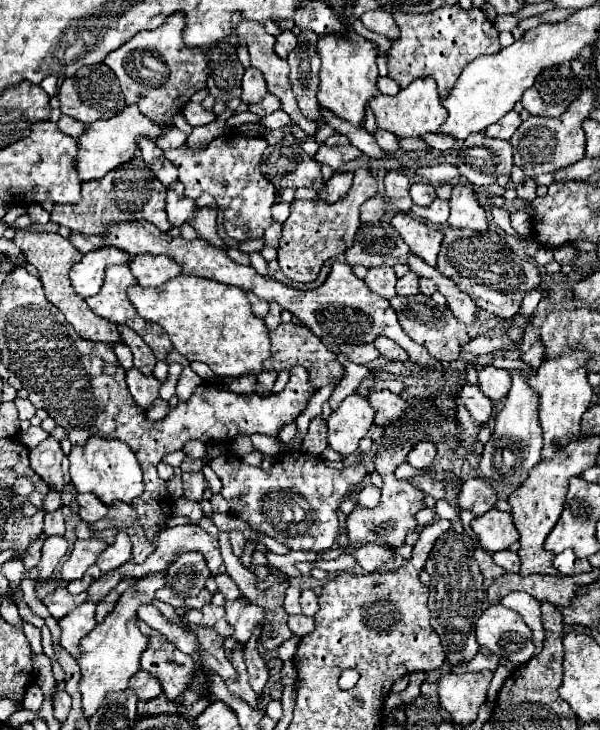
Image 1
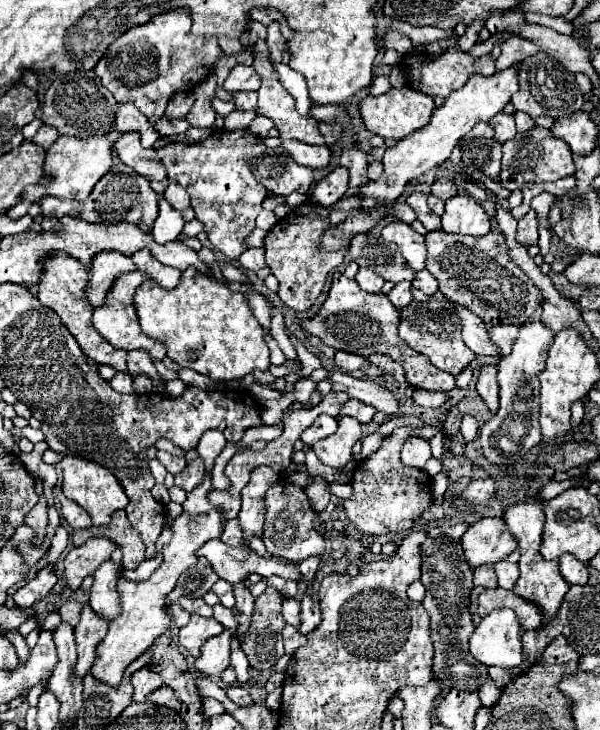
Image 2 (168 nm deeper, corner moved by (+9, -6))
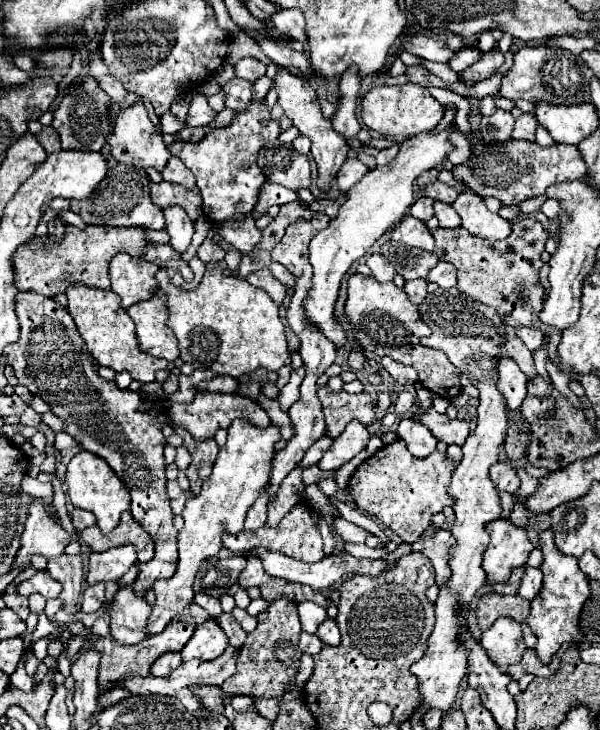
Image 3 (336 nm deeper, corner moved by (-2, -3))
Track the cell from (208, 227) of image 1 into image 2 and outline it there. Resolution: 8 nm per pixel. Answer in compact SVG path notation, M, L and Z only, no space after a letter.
M170 182L168 184L168 188L166 188L166 192L164 192L164 198L182 214L182 218L184 218L184 222L190 222L190 220L194 220L194 210L192 210L192 206L190 206L190 198L188 198L188 192L180 186L180 184L176 184L176 182Z

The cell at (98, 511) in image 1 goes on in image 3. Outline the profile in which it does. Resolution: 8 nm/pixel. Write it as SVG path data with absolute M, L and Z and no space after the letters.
M73 509L71 511L71 523L77 531L83 531L85 527L91 527L95 525L95 515L91 515L91 511L85 511L85 509Z

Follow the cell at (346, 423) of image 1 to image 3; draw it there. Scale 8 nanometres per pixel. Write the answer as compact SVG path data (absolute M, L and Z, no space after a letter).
M351 421L347 425L347 429L333 439L331 447L323 453L321 461L317 463L321 471L335 471L341 465L345 465L347 461L351 461L357 453L361 453L367 443L369 443L369 431L365 425L361 425L359 421Z

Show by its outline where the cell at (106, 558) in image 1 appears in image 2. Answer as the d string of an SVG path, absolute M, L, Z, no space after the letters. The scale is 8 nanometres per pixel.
M108 560L102 562L94 574L94 584L90 590L90 606L106 620L112 620L120 614L118 592L116 592L118 572L120 572L120 564Z

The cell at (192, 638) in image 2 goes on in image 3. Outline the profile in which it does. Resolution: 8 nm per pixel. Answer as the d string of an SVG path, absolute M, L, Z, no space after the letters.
M209 619L207 623L203 623L195 629L193 637L183 647L181 655L183 655L183 661L189 661L189 659L211 661L211 659L219 657L225 651L225 647L227 647L225 633L213 619Z

